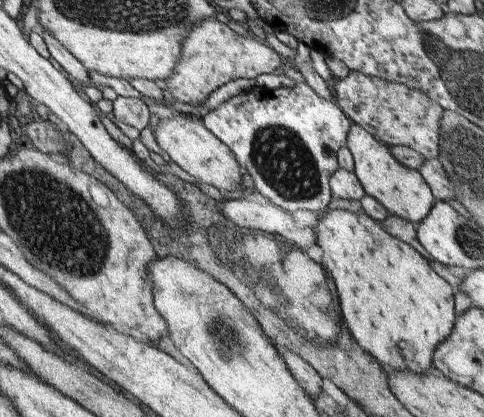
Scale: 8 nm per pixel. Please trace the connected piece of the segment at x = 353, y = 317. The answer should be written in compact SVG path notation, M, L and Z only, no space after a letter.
M335 209L323 213L313 224L316 243L322 247L322 263L332 275L339 306L349 332L385 370L410 370L417 374L433 369L432 354L436 346L450 335L456 319L456 289L442 279L424 252L394 237L382 224L369 218L364 211Z

